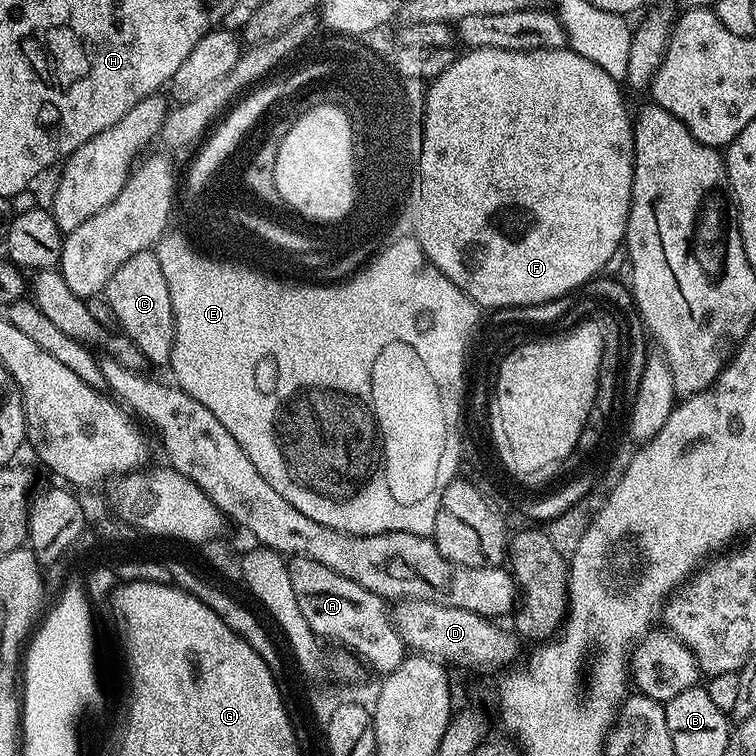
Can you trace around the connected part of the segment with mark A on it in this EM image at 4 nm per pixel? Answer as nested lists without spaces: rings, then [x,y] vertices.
[[[308,556],[295,557],[288,570],[301,612],[320,638],[337,640],[341,649],[351,652],[379,674],[392,672],[404,661],[406,645],[392,621],[390,608],[384,605],[385,597],[379,592],[372,592]]]

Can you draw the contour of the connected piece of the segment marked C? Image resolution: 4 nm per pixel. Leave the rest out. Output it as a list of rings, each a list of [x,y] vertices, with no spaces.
[[[155,251],[139,252],[134,258],[122,262],[104,287],[103,294],[114,308],[119,331],[135,344],[147,363],[167,365],[172,359],[176,323],[170,286]]]

